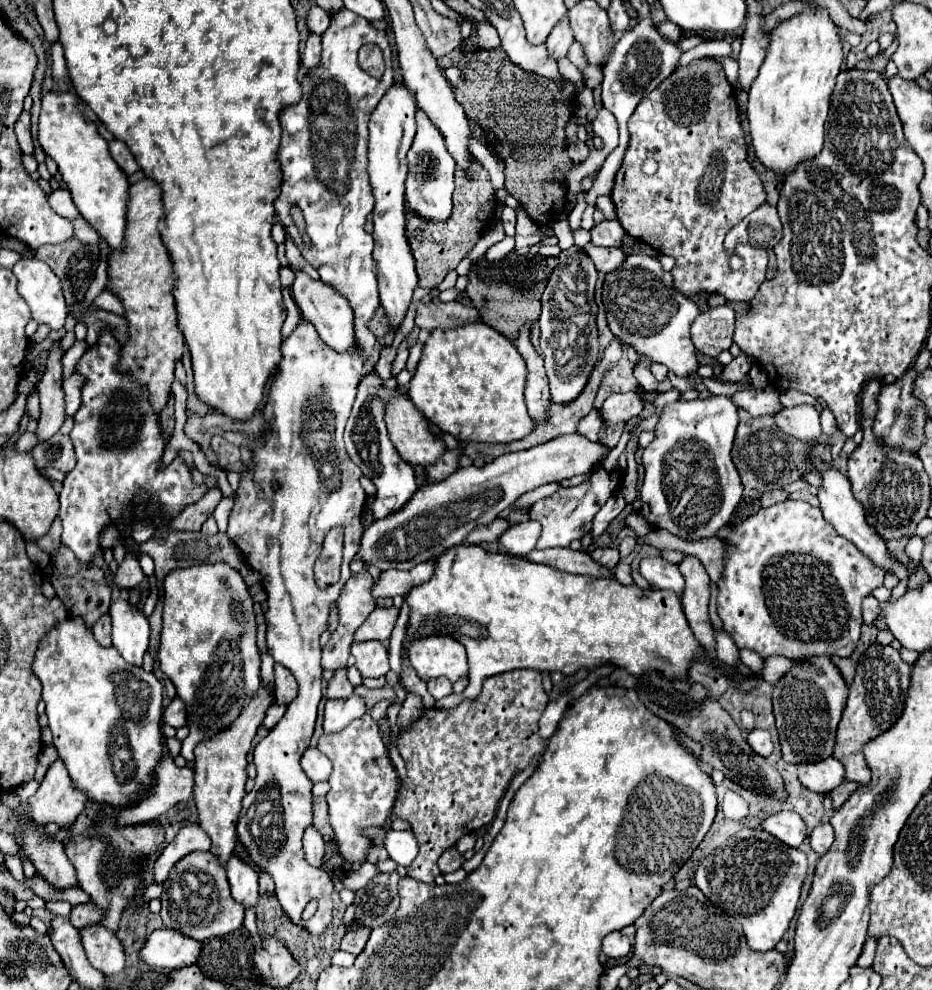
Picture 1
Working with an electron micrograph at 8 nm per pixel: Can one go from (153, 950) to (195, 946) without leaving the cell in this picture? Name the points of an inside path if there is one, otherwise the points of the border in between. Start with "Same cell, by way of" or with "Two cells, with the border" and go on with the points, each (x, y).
Same cell, by way of (172, 959)

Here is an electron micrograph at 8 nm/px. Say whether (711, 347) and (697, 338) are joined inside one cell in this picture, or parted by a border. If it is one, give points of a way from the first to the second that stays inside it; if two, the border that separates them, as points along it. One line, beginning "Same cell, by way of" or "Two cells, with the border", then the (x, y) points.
Same cell, by way of (706, 339)

